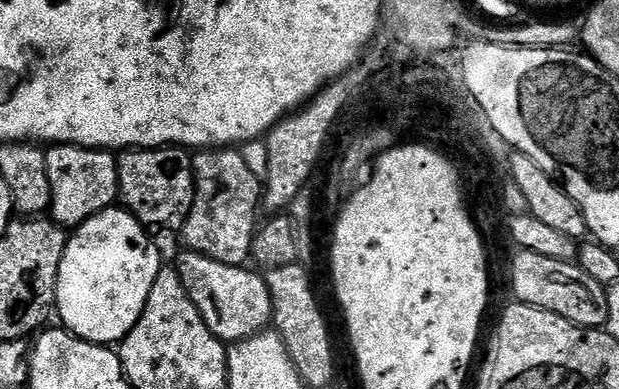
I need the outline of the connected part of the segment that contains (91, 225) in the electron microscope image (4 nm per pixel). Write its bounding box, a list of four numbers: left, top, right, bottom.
[56,207,163,347]

